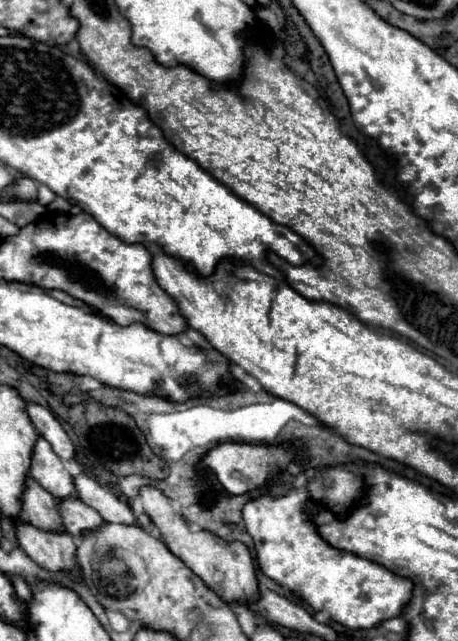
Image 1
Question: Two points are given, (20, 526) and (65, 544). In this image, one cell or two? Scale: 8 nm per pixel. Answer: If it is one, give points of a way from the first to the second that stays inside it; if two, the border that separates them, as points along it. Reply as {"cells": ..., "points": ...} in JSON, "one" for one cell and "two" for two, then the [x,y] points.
{"cells":"one","points":[[43,535]]}

